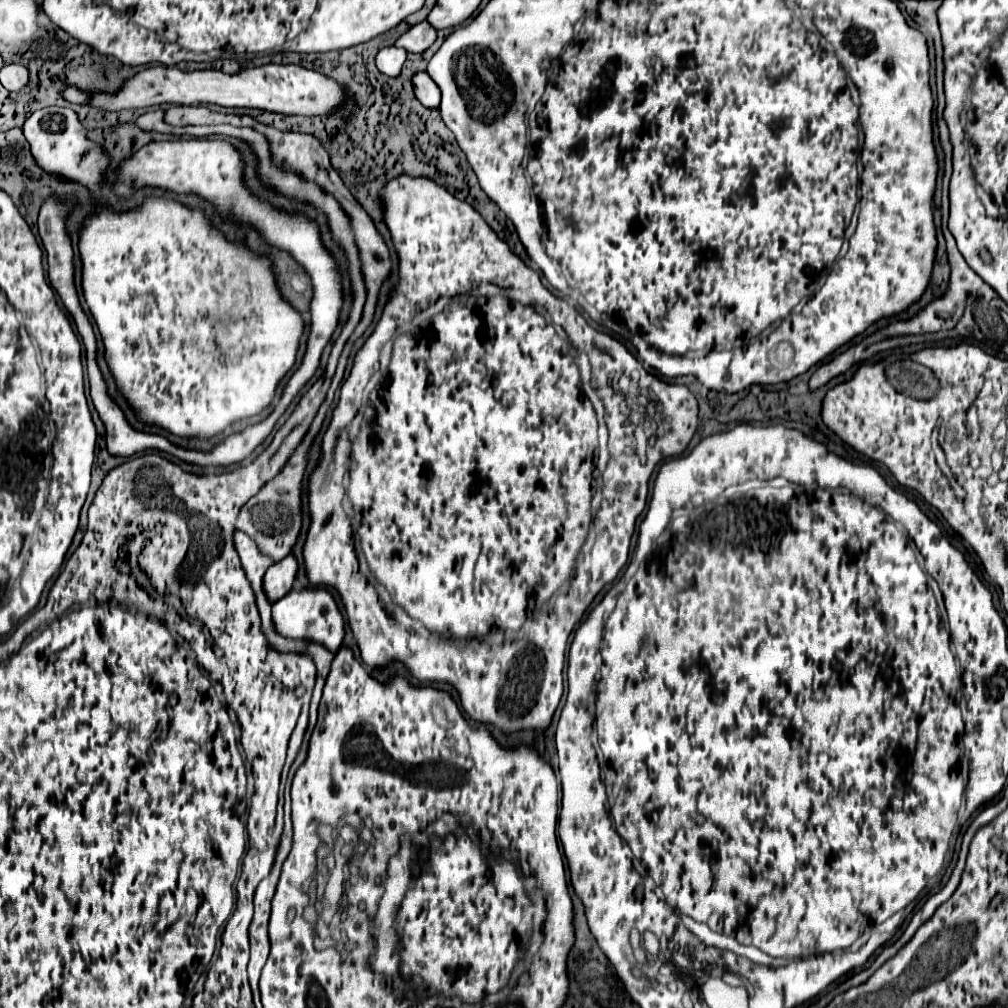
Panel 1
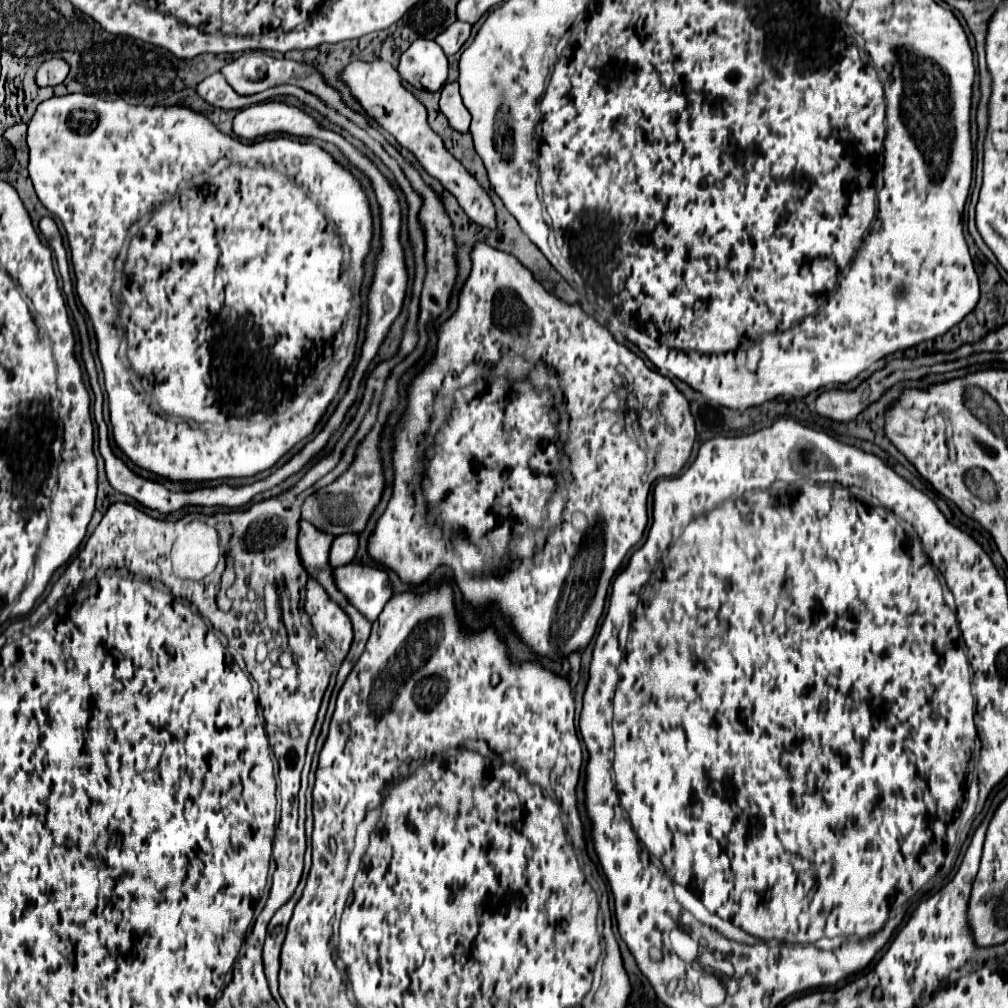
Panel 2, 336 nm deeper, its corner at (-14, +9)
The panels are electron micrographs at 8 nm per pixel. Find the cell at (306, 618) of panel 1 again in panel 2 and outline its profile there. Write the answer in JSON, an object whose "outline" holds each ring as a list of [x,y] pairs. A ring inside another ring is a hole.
{"outline":[[[350,562],[334,568],[334,584],[348,598],[348,602],[370,622],[378,618],[384,604],[392,596],[388,574],[366,564]]]}

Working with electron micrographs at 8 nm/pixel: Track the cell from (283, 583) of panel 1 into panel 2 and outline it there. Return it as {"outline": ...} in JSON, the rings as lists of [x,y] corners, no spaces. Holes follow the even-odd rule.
{"outline":[[[342,534],[342,536],[336,536],[332,540],[332,546],[330,546],[330,554],[328,554],[328,562],[332,568],[338,568],[338,566],[344,566],[348,562],[354,560],[354,554],[356,554],[356,548],[358,548],[358,538],[356,534]]]}

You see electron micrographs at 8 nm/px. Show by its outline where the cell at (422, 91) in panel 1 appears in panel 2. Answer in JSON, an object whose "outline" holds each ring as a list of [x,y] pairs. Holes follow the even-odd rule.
{"outline":[[[448,82],[440,92],[440,110],[448,118],[450,126],[458,132],[468,132],[470,126],[470,112],[462,104],[458,82]]]}

